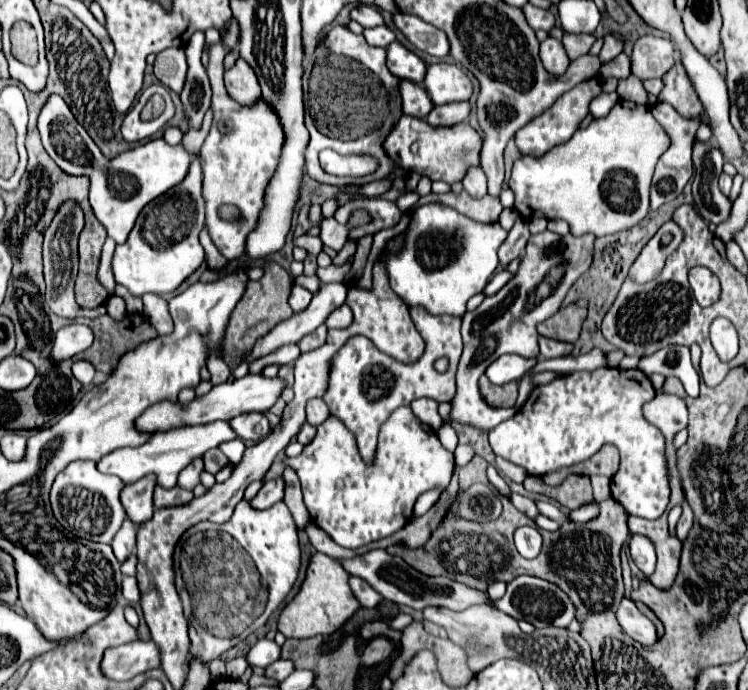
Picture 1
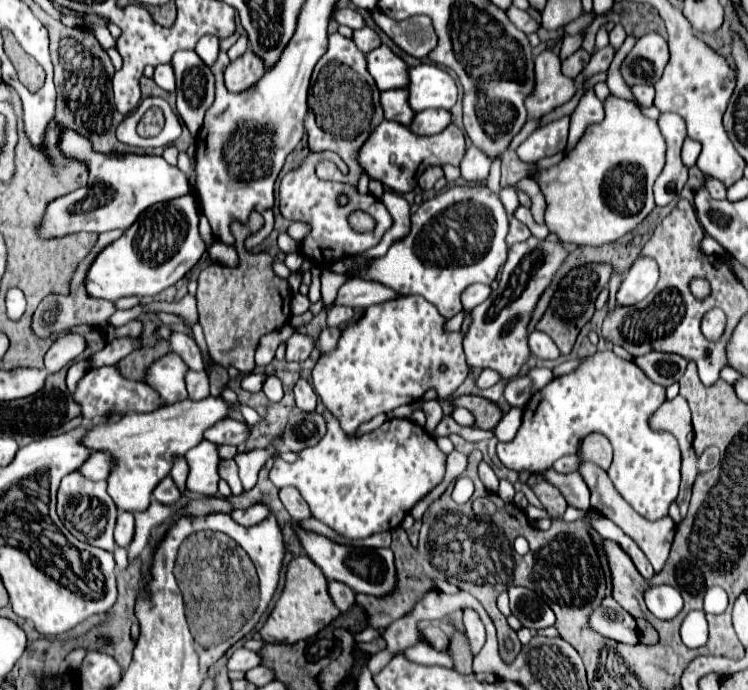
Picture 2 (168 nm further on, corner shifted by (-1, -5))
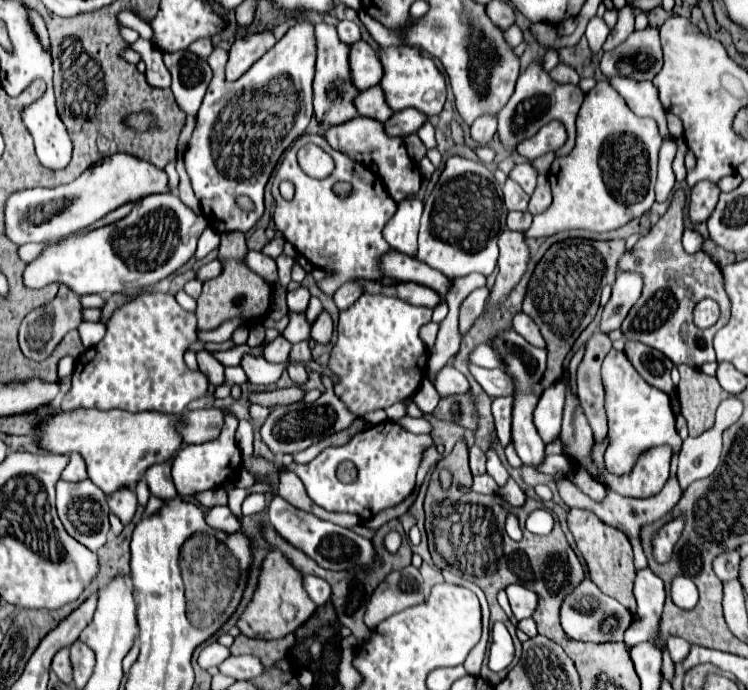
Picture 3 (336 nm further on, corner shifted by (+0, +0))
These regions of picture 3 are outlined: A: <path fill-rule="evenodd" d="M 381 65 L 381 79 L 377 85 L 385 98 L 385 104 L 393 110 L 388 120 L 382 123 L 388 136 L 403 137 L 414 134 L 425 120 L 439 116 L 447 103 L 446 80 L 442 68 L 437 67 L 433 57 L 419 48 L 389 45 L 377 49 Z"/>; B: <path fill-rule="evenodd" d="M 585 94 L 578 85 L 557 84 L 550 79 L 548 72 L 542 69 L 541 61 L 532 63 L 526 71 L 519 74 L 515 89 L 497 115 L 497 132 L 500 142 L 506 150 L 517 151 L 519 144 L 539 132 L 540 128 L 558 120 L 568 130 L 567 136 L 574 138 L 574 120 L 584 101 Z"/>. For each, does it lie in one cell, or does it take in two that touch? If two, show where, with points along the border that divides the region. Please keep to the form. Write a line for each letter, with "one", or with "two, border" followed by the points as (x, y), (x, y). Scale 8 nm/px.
A: two, border (393, 112), (404, 107), (413, 107), (428, 119)
B: one

